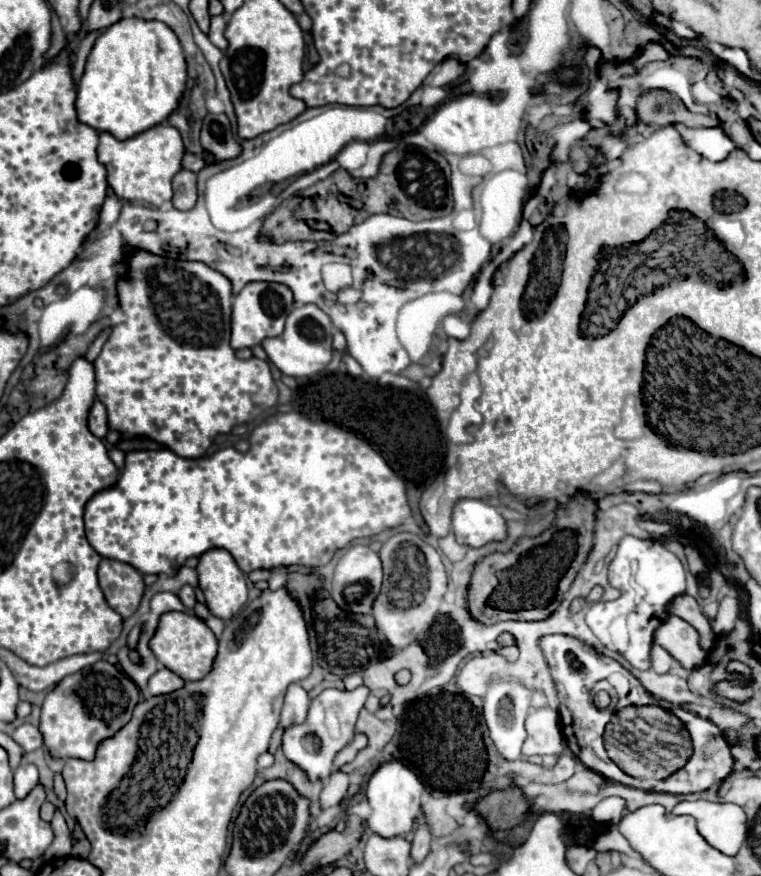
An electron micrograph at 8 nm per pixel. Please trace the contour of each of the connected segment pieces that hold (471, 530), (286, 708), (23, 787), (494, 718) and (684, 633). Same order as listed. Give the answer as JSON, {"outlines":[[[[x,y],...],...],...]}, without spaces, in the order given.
{"outlines":[[[[458,500],[452,512],[452,528],[456,542],[472,548],[506,538],[506,520],[484,500]]],[[[290,684],[288,692],[286,692],[284,706],[282,706],[282,716],[280,716],[282,728],[302,724],[306,720],[308,706],[310,706],[308,692],[300,684]]],[[[20,764],[14,772],[14,794],[18,800],[24,800],[34,786],[38,784],[38,770],[34,764]]],[[[492,680],[488,684],[486,696],[484,696],[484,722],[488,726],[488,732],[496,750],[508,760],[522,758],[520,748],[526,740],[524,720],[530,710],[530,698],[532,698],[532,690],[524,688],[518,680]]],[[[668,614],[668,618],[656,628],[654,644],[668,650],[686,670],[704,664],[706,652],[698,644],[698,632],[682,618]]]]}

